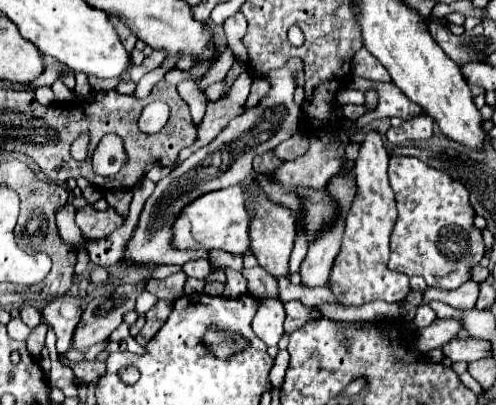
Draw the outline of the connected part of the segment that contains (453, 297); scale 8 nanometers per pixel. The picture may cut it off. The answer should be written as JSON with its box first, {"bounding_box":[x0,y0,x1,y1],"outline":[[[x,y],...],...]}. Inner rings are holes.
{"bounding_box":[423,280,479,310],"outline":[[[469,280],[467,284],[463,284],[457,290],[435,290],[435,288],[429,288],[423,294],[423,302],[439,300],[439,302],[445,302],[445,304],[457,308],[457,310],[473,310],[477,294],[479,294],[479,284]]]}

